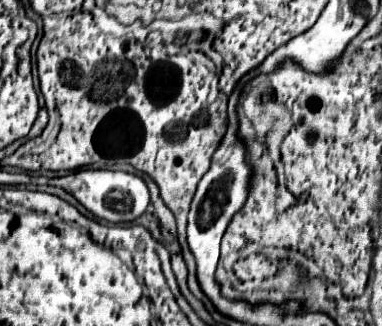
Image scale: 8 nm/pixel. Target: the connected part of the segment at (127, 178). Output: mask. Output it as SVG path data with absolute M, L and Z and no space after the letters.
M80 170L68 176L49 178L39 176L38 185L50 185L64 188L70 192L88 212L92 212L100 220L108 220L112 224L132 222L142 216L150 204L150 190L146 182L130 172L114 172L114 170Z

